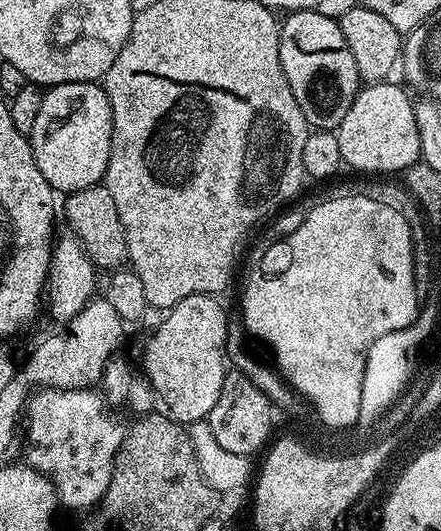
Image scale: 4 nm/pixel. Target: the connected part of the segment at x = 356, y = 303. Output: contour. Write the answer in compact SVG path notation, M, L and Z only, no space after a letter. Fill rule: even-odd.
M351 195L338 200L323 200L316 208L289 233L288 239L280 239L272 243L260 255L256 268L248 275L248 284L244 287L244 307L242 314L244 326L253 340L259 341L265 348L272 350L271 358L281 375L288 384L300 387L301 391L308 392L316 405L323 412L328 423L342 424L356 418L356 406L359 399L360 373L363 367L365 348L368 347L377 335L384 334L392 328L404 326L410 321L416 322L420 309L415 291L415 265L413 263L412 235L410 225L402 212L395 212L391 207L370 201L368 197Z

